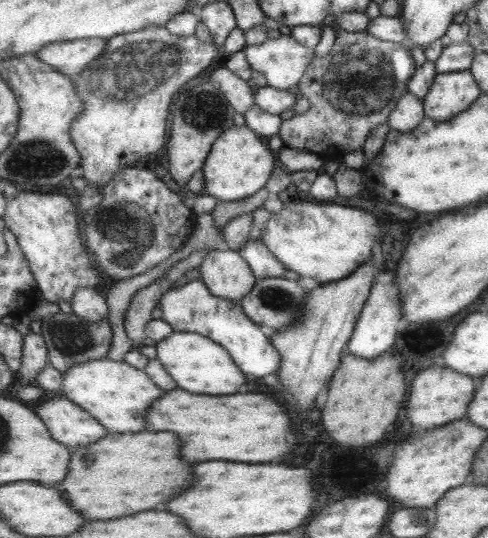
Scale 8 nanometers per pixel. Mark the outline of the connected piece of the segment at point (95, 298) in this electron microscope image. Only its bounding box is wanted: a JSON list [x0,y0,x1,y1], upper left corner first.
[73,288,111,323]

